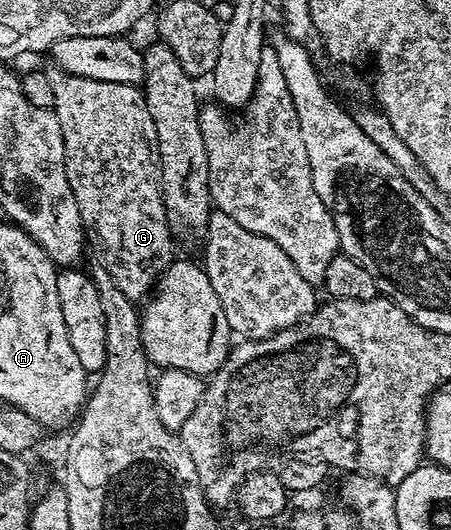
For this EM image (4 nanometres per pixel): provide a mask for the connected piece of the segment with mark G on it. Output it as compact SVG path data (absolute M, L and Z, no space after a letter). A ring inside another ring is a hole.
M57 65L47 66L44 72L54 94L52 110L62 132L67 182L74 193L85 230L93 232L100 245L101 268L107 271L127 298L143 300L151 294L156 280L174 257L174 235L166 215L161 187L157 132L143 90L130 84L106 83L105 80L70 75Z

